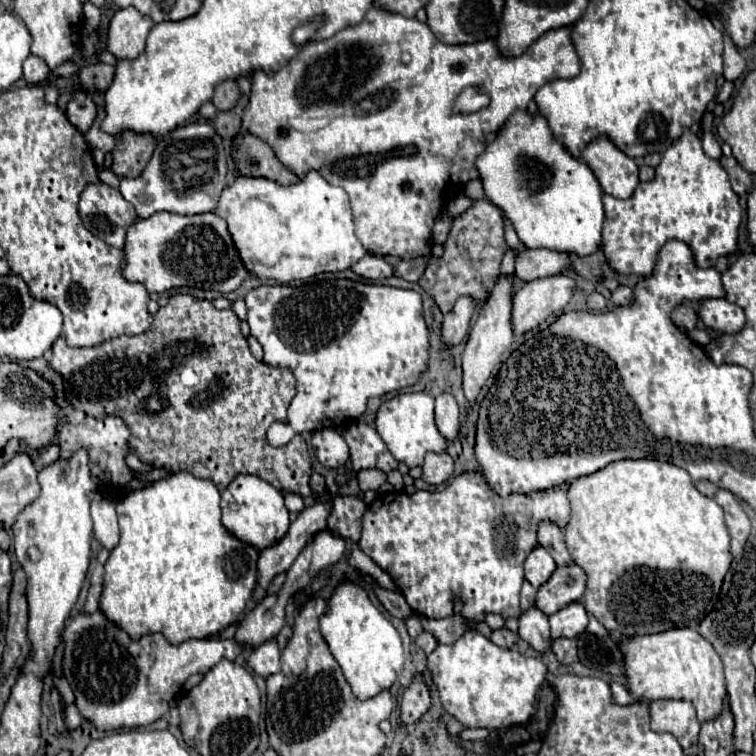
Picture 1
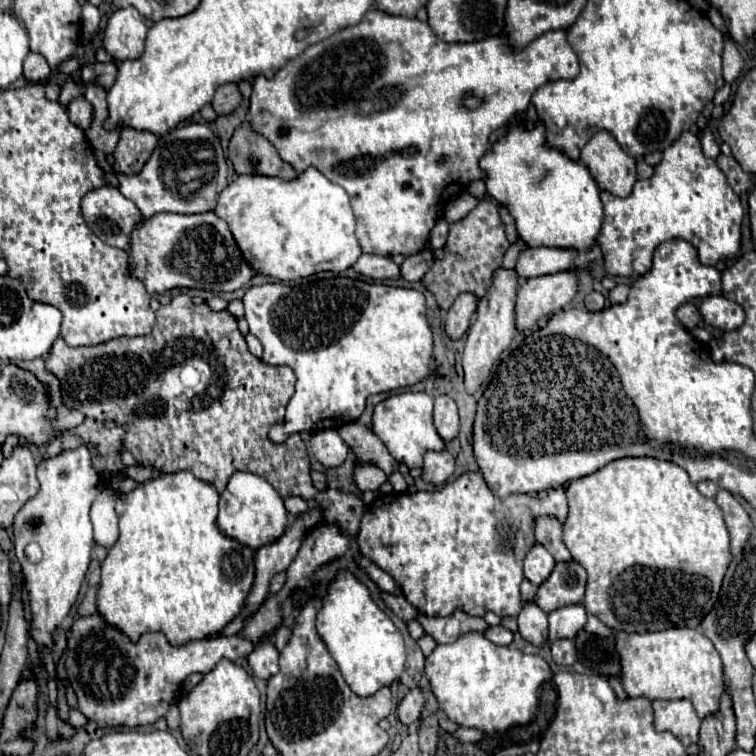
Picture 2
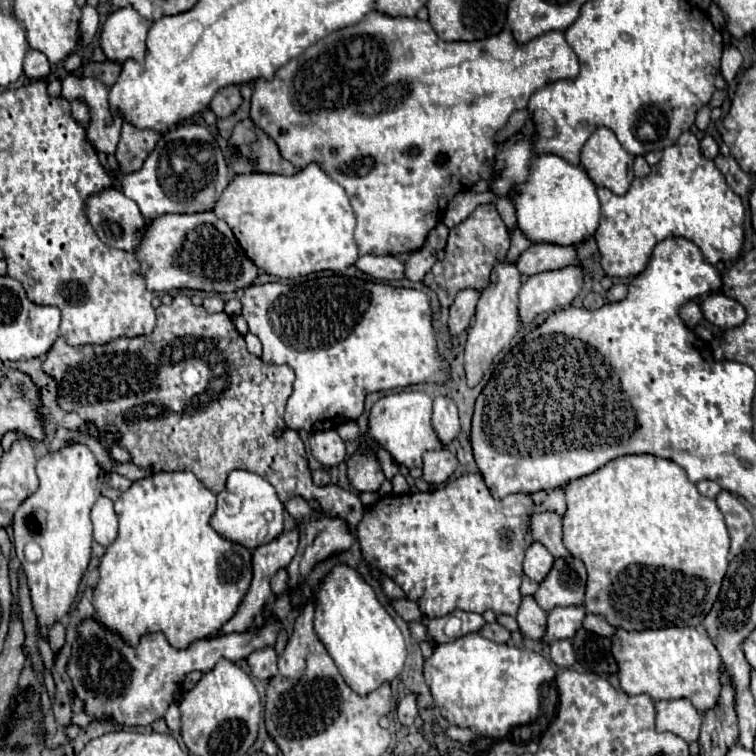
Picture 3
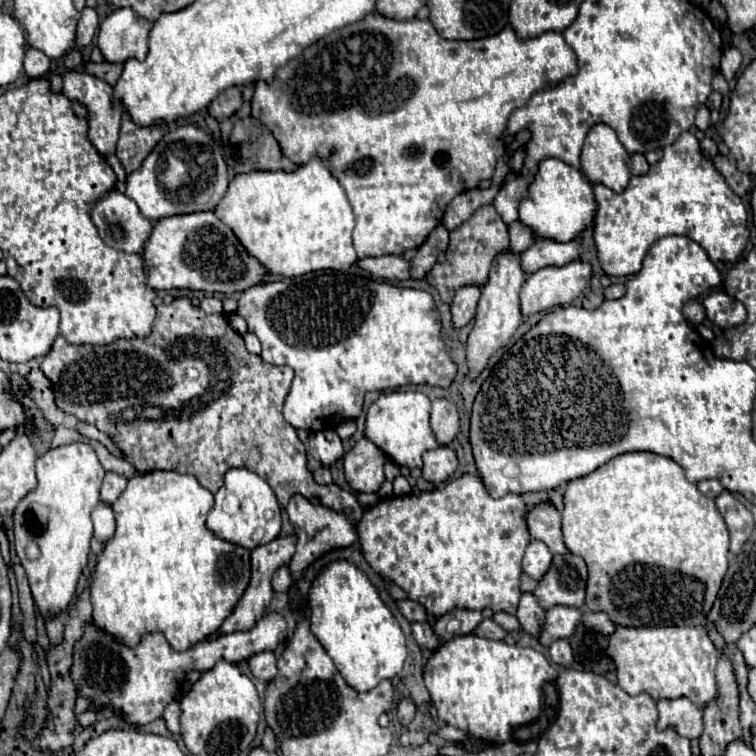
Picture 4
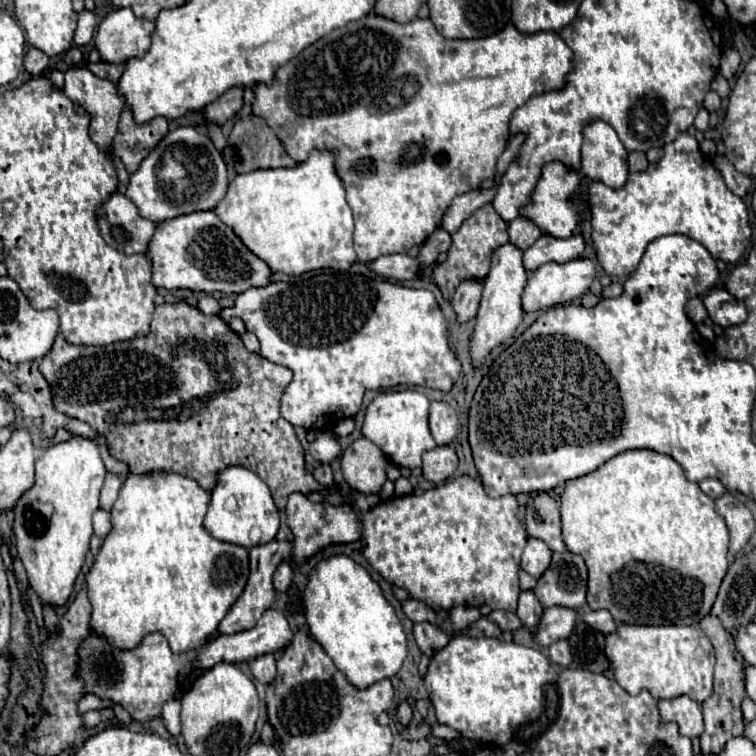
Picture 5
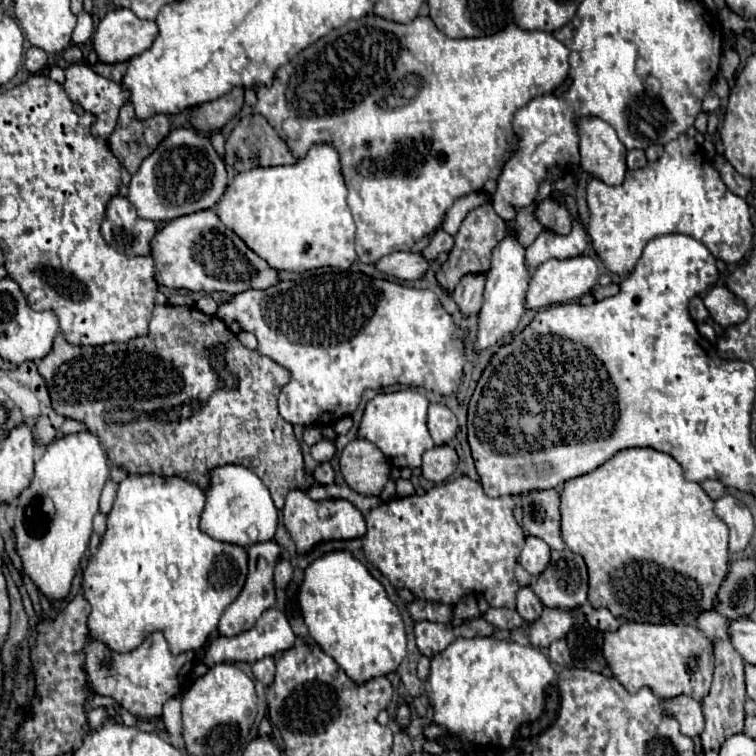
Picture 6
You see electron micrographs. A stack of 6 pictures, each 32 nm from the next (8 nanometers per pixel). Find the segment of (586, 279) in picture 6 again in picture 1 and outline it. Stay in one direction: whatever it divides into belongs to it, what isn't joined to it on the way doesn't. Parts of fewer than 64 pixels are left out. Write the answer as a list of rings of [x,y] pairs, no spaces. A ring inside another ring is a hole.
[[[554,274],[526,282],[514,294],[514,308],[512,308],[514,332],[520,336],[542,324],[552,314],[562,312],[562,308],[570,302],[572,292],[574,292],[574,278],[566,274]]]

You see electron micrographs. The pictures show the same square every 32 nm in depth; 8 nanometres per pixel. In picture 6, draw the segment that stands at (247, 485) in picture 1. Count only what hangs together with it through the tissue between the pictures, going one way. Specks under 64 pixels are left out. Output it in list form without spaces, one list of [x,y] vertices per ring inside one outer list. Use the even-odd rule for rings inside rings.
[[[236,464],[212,468],[210,486],[204,496],[206,504],[200,516],[200,530],[208,536],[230,544],[240,544],[244,548],[274,538],[278,526],[278,510],[270,498],[268,488],[264,488],[262,480],[252,470]]]

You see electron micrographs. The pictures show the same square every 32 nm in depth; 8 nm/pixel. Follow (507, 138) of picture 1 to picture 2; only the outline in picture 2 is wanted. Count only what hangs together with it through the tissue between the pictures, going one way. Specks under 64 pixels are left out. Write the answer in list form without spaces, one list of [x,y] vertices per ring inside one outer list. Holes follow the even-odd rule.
[[[536,124],[532,130],[524,130],[524,126],[514,126],[502,140],[492,146],[492,152],[480,160],[480,166],[486,172],[486,188],[488,196],[500,204],[508,204],[514,220],[518,236],[528,240],[528,246],[548,244],[554,248],[576,248],[588,250],[600,232],[602,224],[602,202],[600,190],[588,168],[582,162],[568,160],[560,150],[548,148],[544,126]]]

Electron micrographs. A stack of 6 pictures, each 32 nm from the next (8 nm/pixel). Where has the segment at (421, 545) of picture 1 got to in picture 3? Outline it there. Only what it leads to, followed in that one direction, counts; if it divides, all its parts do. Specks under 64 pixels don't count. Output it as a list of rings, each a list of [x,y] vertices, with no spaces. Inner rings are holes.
[[[464,474],[450,480],[440,490],[380,498],[374,506],[366,508],[364,518],[356,528],[356,536],[366,562],[380,574],[392,578],[412,602],[424,608],[426,616],[446,616],[456,608],[478,614],[484,610],[494,610],[496,614],[516,616],[522,600],[522,560],[528,544],[532,544],[528,516],[532,516],[536,508],[552,508],[552,512],[562,516],[566,508],[564,492],[554,488],[540,504],[534,504],[526,494],[512,494],[504,500],[496,500],[488,492],[480,474]]]

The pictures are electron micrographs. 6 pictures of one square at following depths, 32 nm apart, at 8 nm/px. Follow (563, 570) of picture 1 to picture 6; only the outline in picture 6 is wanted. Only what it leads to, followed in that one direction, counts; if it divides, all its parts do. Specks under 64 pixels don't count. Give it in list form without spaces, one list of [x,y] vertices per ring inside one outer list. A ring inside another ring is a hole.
[[[564,548],[552,550],[548,568],[536,578],[532,590],[548,608],[572,610],[586,604],[588,572],[580,554]]]

